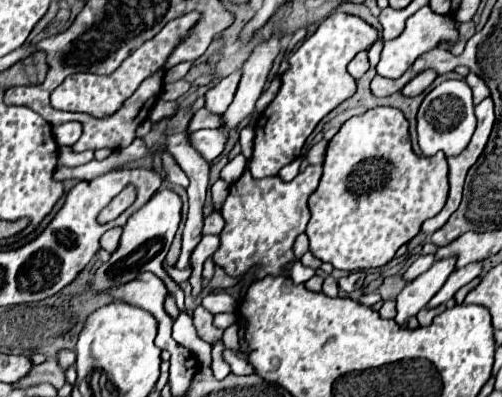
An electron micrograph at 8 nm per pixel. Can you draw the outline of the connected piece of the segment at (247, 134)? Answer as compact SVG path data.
M245 126L243 130L241 130L241 140L239 140L239 144L241 144L241 148L243 148L243 156L245 158L251 158L251 152L253 152L253 128L249 128L249 126Z

